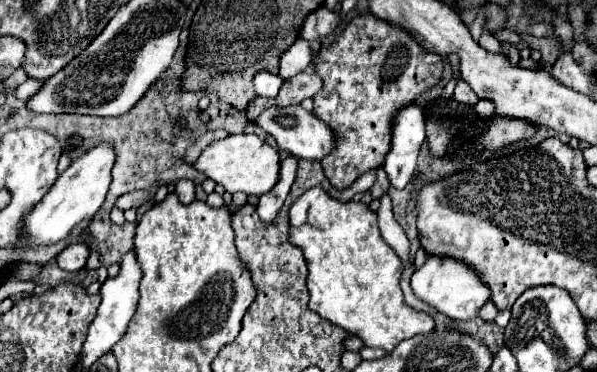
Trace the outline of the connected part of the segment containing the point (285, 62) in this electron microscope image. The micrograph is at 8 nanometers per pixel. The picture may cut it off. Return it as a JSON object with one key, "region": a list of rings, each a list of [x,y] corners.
{"region":[[[298,38],[282,56],[280,60],[280,76],[292,78],[304,72],[312,64],[312,46],[308,40]]]}

